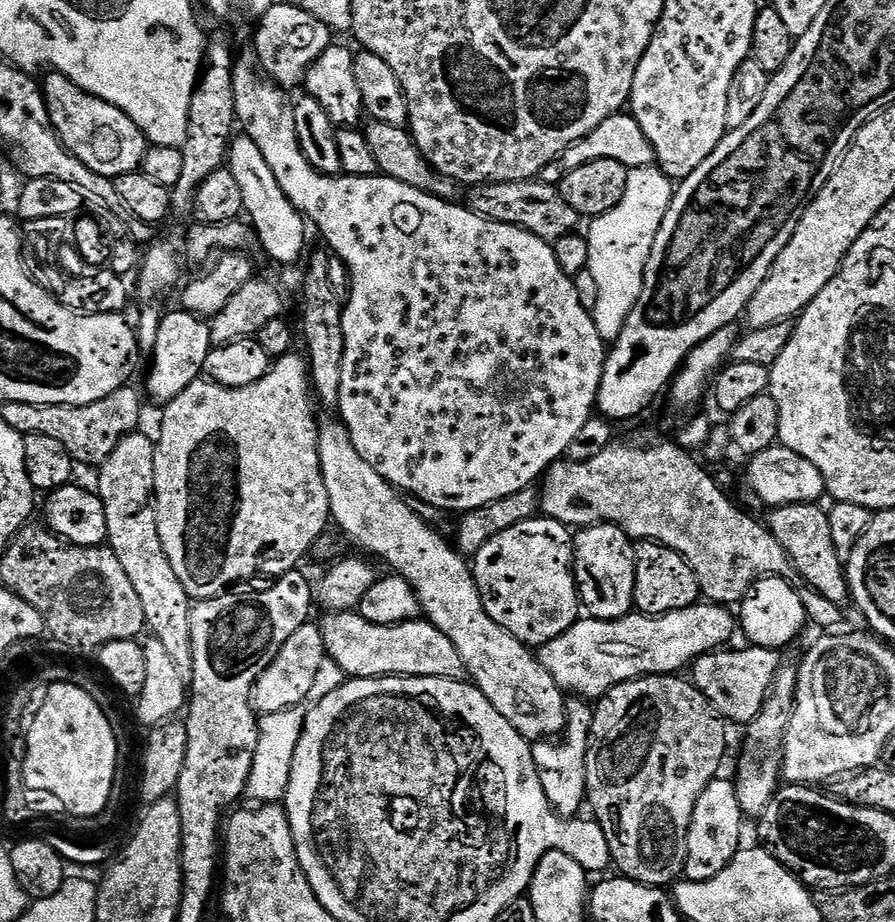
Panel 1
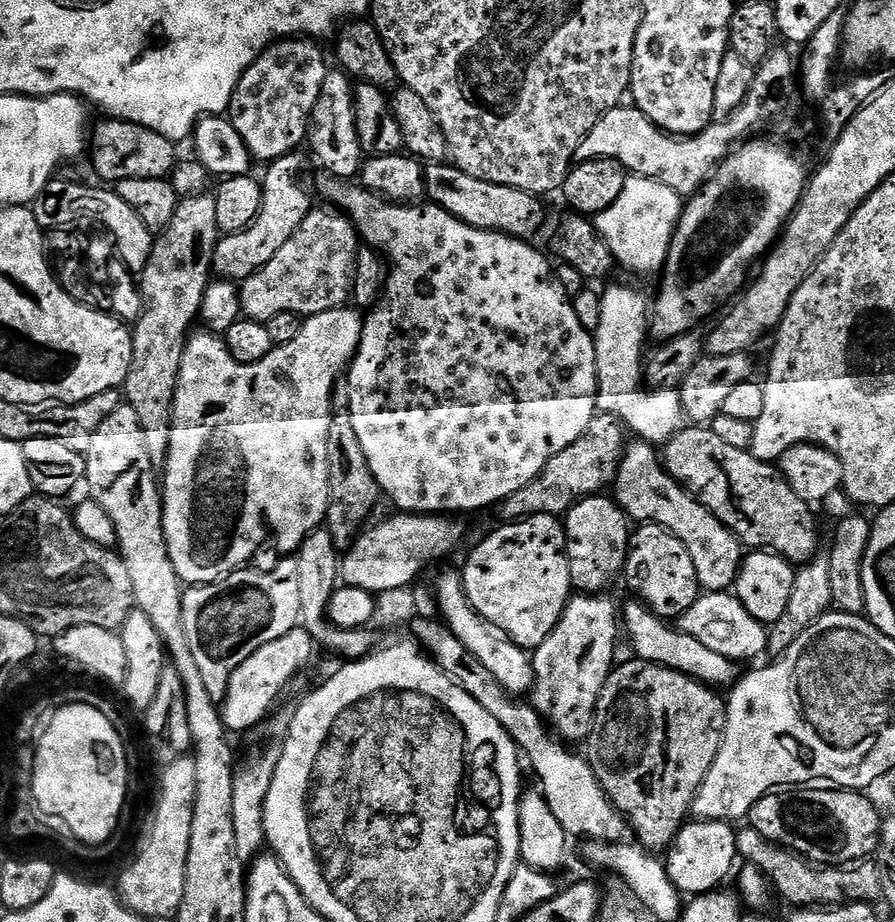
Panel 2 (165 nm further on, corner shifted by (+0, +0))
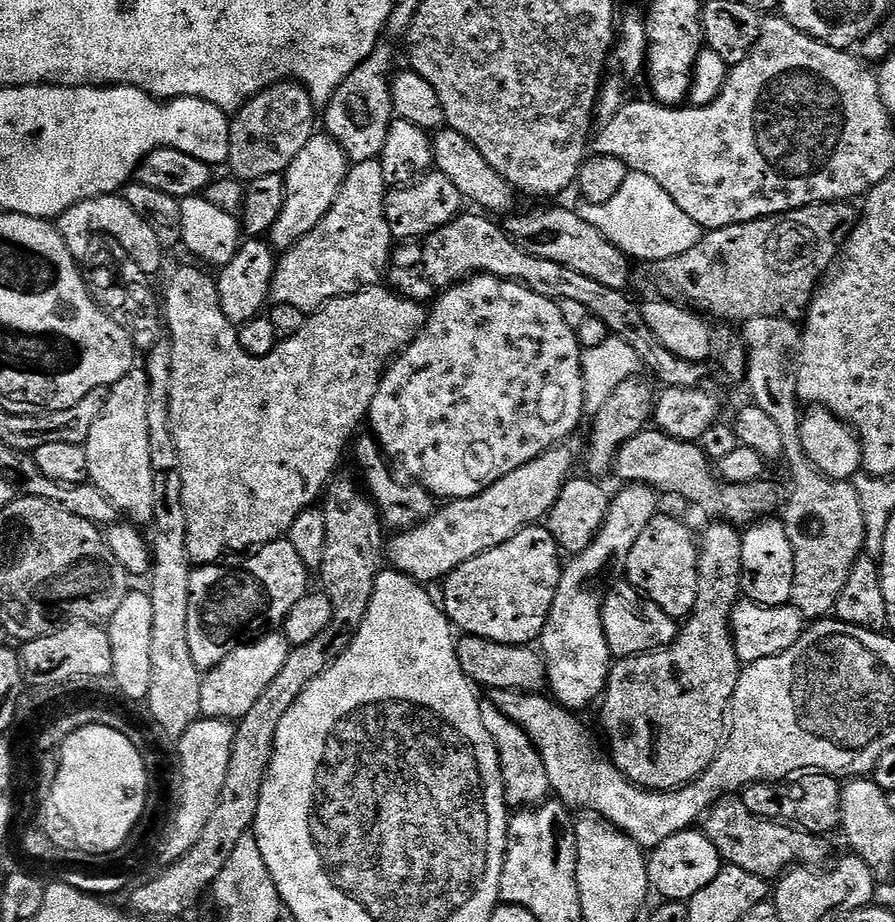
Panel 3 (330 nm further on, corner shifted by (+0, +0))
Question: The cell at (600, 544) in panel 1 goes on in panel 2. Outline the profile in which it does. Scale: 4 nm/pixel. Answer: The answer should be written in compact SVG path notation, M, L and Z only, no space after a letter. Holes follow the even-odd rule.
M597 494L587 496L586 499L580 500L572 509L566 513L564 525L564 539L566 541L566 555L568 565L570 566L570 578L572 587L580 594L604 594L609 590L615 580L621 579L624 563L628 557L628 546L630 543L630 521L624 514L624 509L616 503L615 499L607 495Z

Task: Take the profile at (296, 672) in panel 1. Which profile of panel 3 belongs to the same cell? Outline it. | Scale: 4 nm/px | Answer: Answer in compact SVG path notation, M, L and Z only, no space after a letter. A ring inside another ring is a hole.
M273 630L226 654L226 658L218 662L218 666L203 673L201 717L239 722L243 716L250 714L254 702L262 698L266 686L270 686L270 682L274 682L274 677L282 671L282 666L286 666L286 658L292 650L283 631Z

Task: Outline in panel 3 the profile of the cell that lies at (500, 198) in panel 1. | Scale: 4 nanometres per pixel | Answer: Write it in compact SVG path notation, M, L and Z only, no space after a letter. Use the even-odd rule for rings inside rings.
M848 202L811 204L777 216L763 216L750 222L705 231L699 242L686 250L686 254L651 261L652 284L663 299L683 302L720 320L743 322L750 318L786 318L803 321L812 297L829 275L828 267L837 263L848 235L856 229L858 212L852 207Z

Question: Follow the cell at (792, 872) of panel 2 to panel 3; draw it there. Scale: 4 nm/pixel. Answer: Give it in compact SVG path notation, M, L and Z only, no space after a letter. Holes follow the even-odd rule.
M725 798L712 805L702 820L704 835L714 842L721 861L733 864L738 870L758 874L758 878L775 882L785 872L797 866L820 866L828 856L828 844L823 835L793 828L791 824L778 824L746 810L743 799Z

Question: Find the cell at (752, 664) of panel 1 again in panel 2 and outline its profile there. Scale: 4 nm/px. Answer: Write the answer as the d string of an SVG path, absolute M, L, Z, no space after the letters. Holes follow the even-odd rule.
M639 602L623 605L622 608L622 628L628 631L628 640L632 643L635 659L643 660L645 664L656 664L660 668L669 668L675 672L686 674L694 678L700 684L707 684L709 688L717 690L728 690L736 684L738 680L737 661L726 658L722 654L717 654L715 650L710 650L707 646L702 646L698 638L690 634L681 632L669 621L655 616L649 608L644 607Z

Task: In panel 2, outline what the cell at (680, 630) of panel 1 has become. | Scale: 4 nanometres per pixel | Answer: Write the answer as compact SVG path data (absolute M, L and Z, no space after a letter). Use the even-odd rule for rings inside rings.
M731 591L727 592L704 592L678 618L678 628L681 632L690 634L702 642L702 646L707 646L710 650L715 650L717 654L722 654L726 658L743 662L752 660L755 656L764 656L768 651L769 629Z

